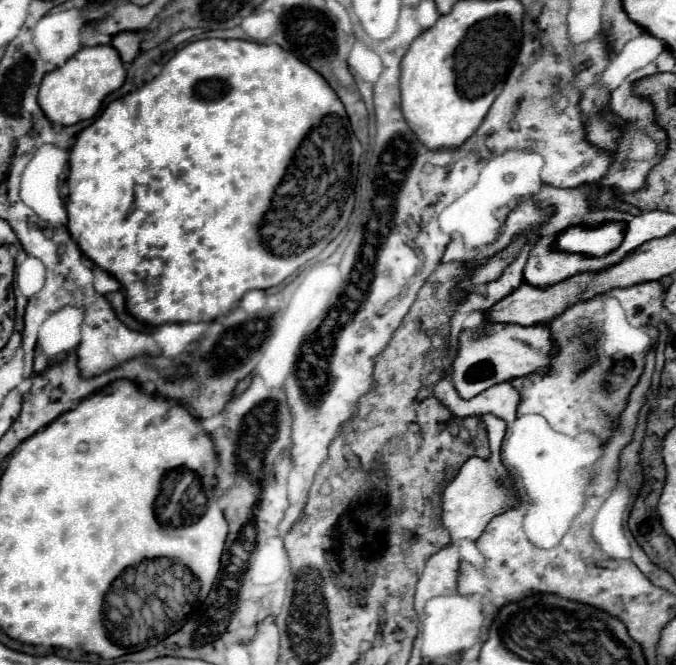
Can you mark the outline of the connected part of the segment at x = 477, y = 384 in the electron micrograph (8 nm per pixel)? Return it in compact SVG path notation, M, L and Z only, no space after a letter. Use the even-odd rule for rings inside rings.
M483 322L477 328L463 330L459 354L453 362L455 388L463 398L473 398L479 392L501 382L509 382L527 374L549 374L551 348L551 328L547 324L519 326Z

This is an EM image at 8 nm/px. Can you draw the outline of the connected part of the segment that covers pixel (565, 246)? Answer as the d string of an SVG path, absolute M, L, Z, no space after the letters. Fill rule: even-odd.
M611 222L595 230L573 226L557 238L557 248L563 252L583 252L587 256L605 256L623 240L625 224Z

